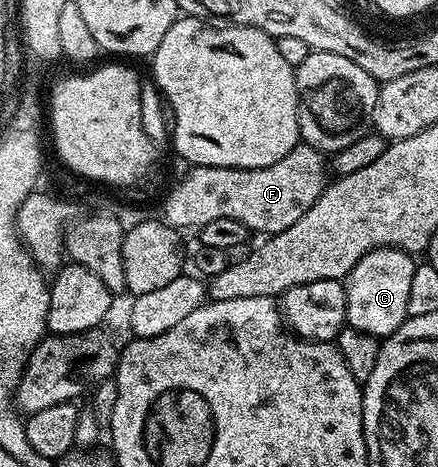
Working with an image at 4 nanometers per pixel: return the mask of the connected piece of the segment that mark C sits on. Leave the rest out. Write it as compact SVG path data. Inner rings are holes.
M376 248L364 254L344 279L346 324L379 338L391 336L408 318L408 290L416 260L402 248Z

